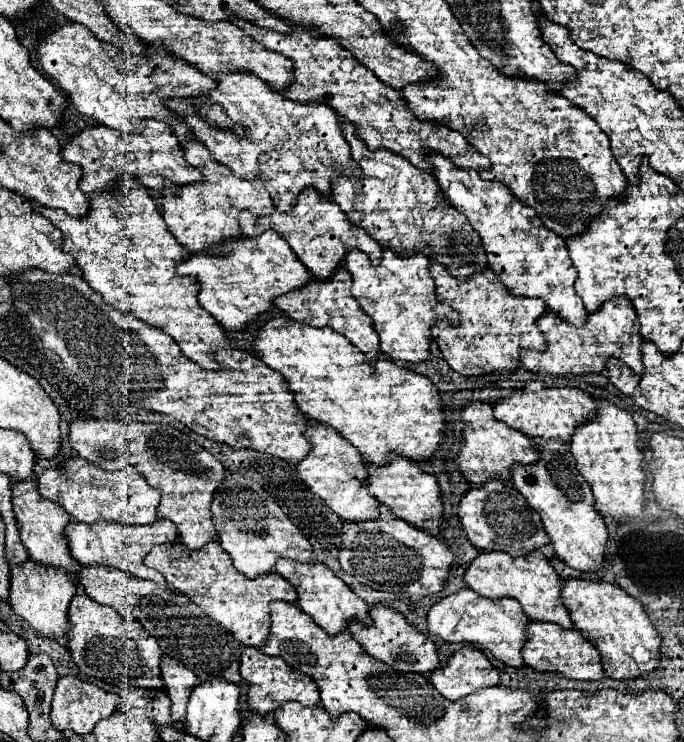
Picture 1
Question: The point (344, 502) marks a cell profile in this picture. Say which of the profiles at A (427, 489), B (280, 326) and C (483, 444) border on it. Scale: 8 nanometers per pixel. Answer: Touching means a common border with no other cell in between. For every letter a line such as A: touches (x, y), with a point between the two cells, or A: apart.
A: touches (367, 484)
B: touches (340, 436)
C: apart

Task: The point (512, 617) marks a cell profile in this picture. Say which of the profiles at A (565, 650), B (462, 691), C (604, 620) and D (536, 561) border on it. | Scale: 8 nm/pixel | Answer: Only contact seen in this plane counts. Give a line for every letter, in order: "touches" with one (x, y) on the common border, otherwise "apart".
A: touches (523, 644)
B: touches (475, 645)
C: apart
D: touches (500, 597)

